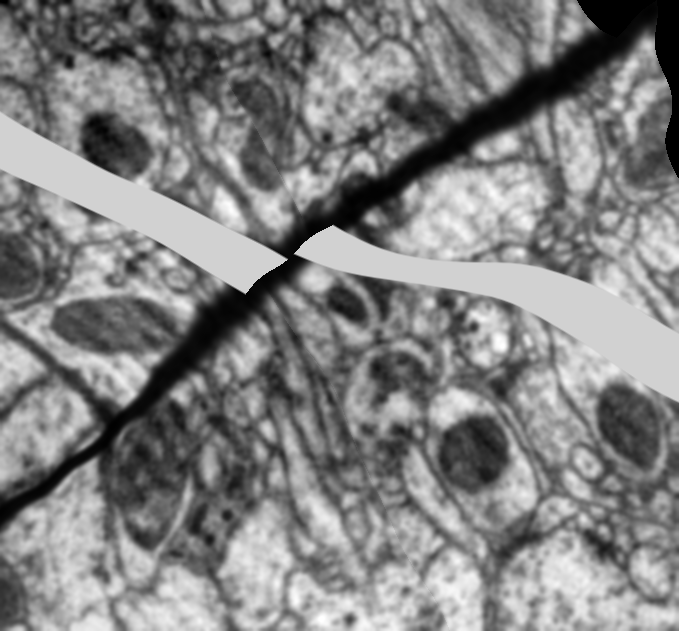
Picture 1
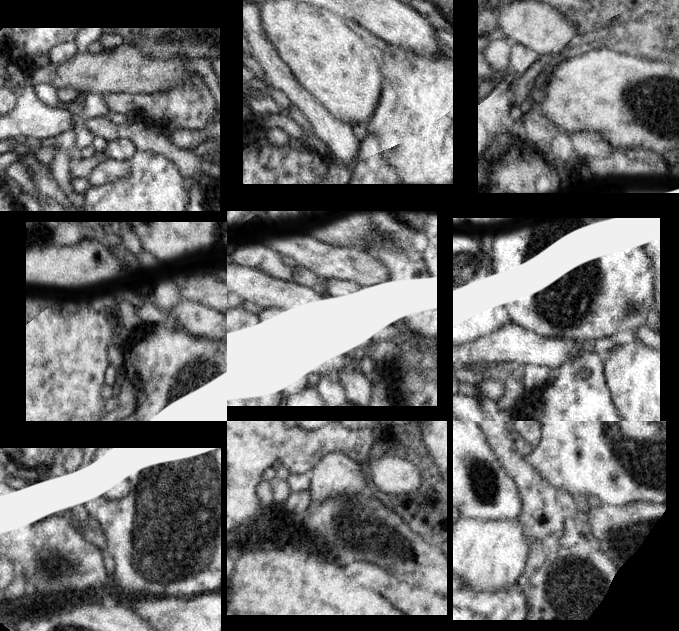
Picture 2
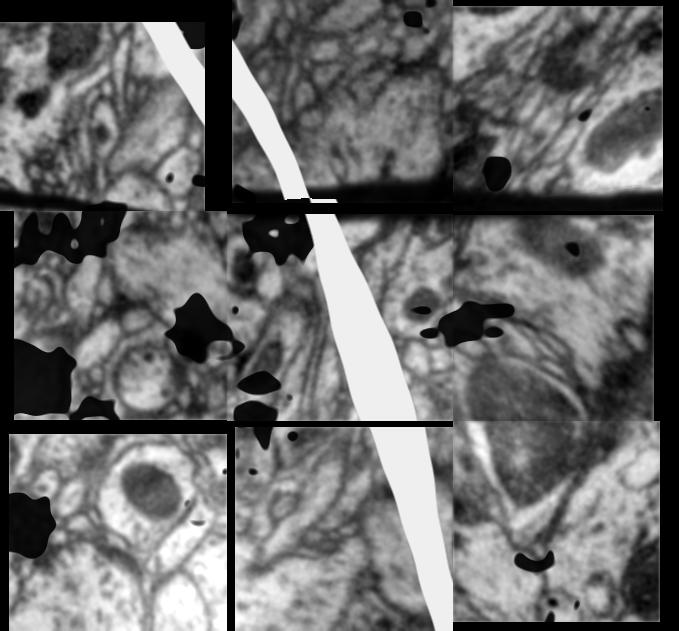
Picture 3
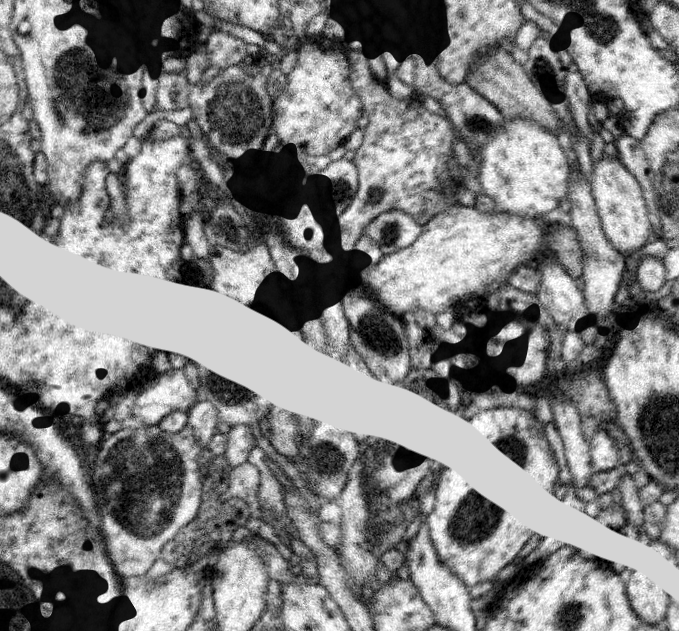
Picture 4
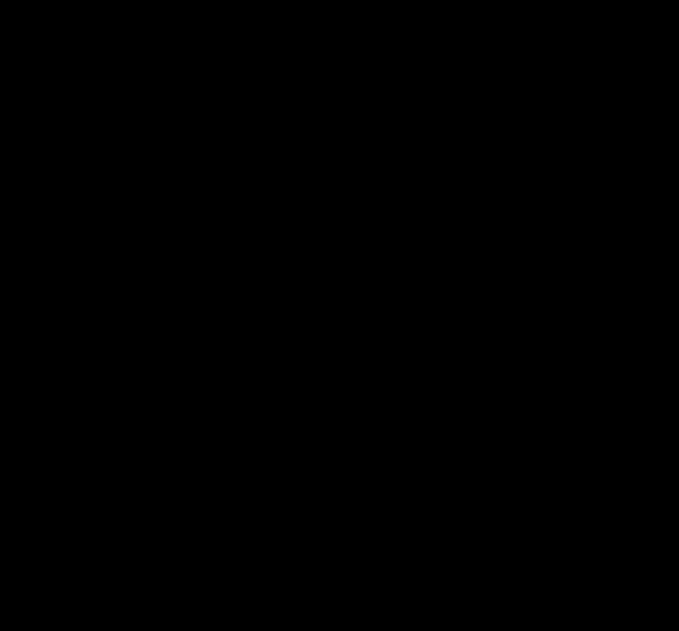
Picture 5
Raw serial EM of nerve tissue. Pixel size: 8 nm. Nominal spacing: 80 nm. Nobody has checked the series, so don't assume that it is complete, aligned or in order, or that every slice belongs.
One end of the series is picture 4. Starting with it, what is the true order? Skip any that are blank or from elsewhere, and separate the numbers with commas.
4, 3, 1, 2

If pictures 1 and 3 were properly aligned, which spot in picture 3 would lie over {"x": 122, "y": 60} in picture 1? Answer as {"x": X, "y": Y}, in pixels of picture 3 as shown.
{"x": 657, "y": 44}

